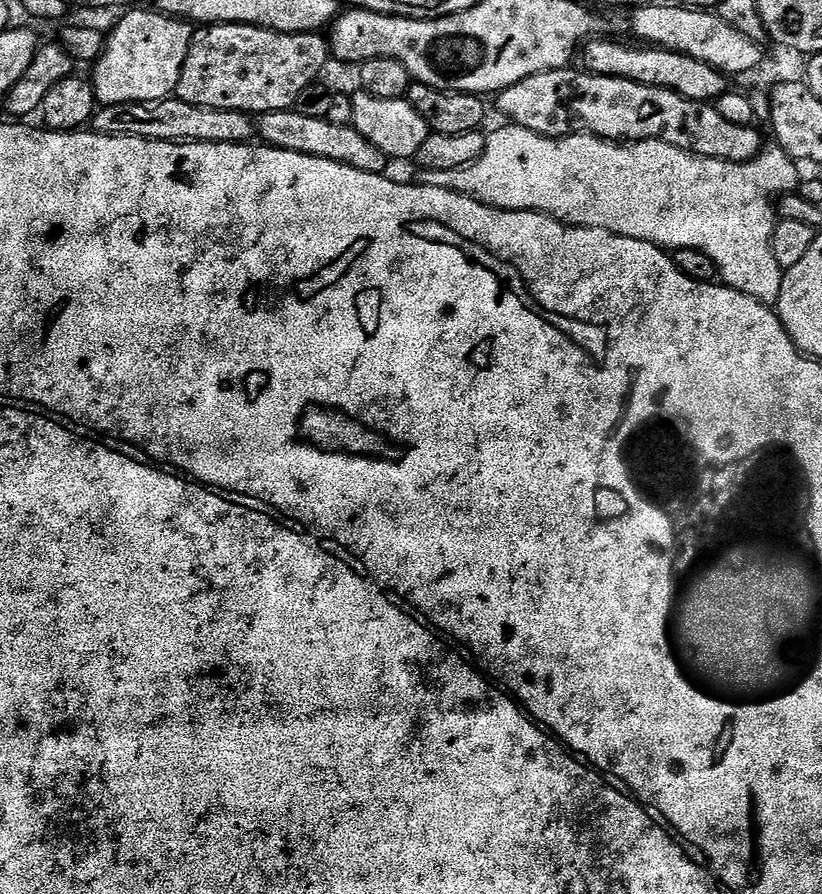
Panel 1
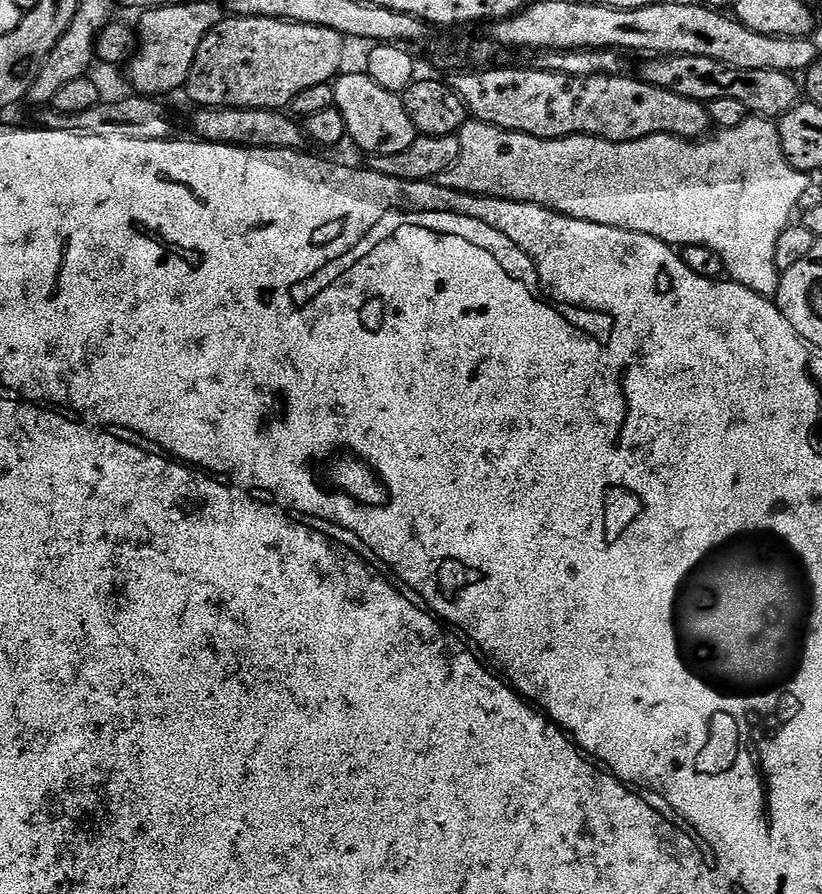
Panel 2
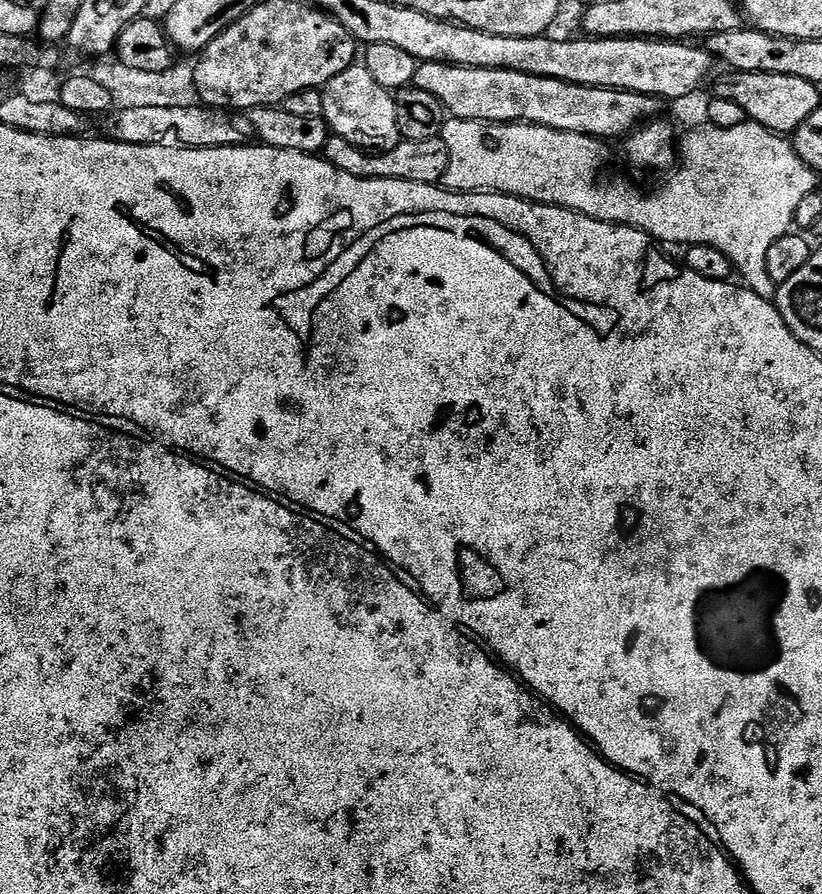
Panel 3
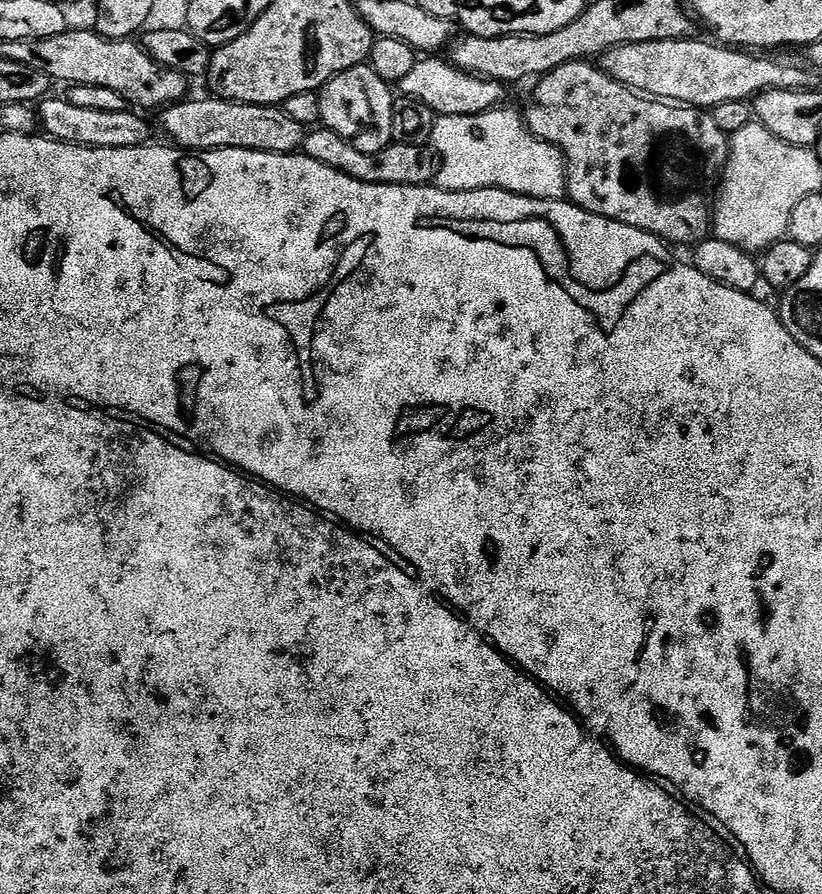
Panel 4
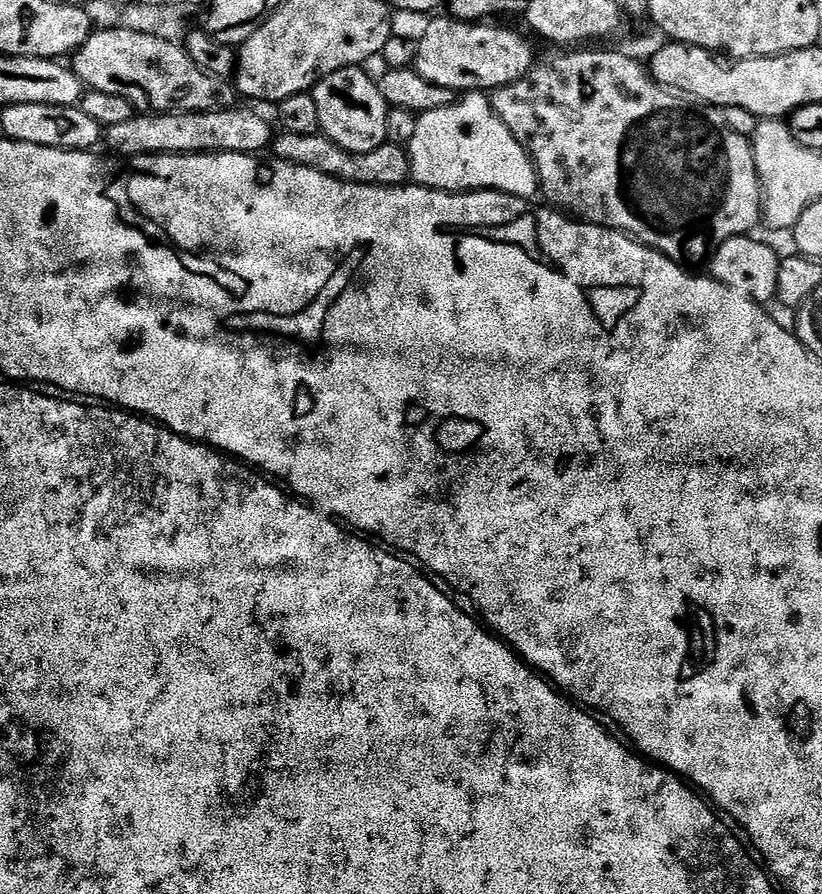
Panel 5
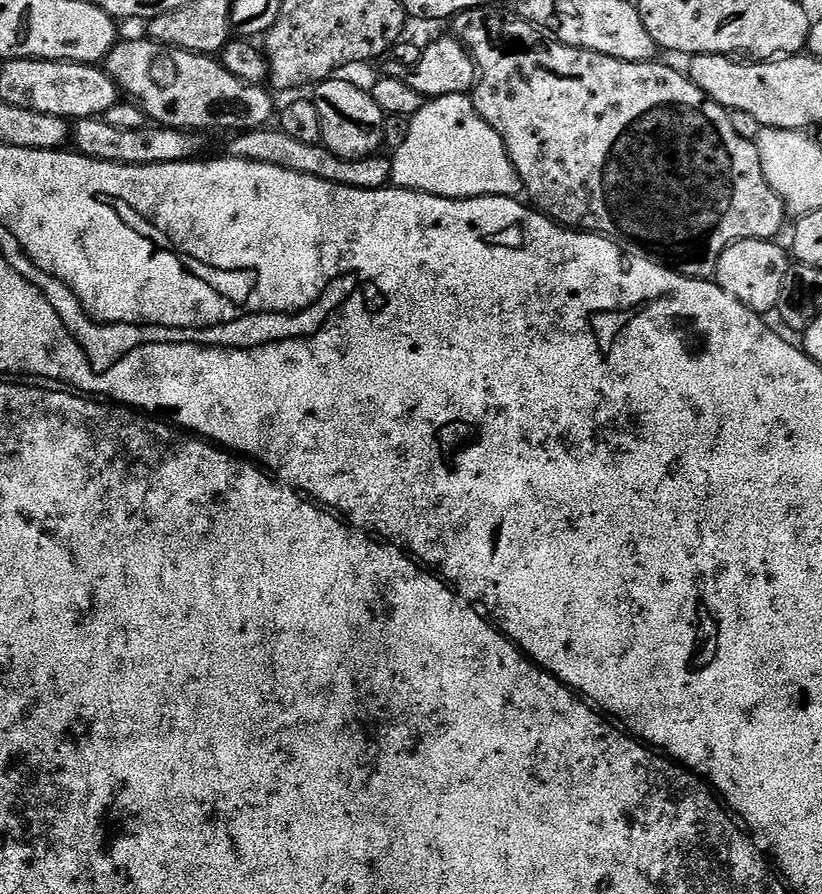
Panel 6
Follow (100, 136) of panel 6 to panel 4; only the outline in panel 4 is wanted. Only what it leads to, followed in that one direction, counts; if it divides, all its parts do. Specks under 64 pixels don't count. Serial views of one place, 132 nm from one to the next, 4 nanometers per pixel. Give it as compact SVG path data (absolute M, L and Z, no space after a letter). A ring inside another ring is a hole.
M185 98L179 104L167 105L159 113L160 124L169 136L171 143L189 153L212 152L215 148L241 148L255 152L273 152L274 154L296 154L304 147L306 128L290 118L283 107L266 104L235 104L233 100L211 98L204 102L196 102Z

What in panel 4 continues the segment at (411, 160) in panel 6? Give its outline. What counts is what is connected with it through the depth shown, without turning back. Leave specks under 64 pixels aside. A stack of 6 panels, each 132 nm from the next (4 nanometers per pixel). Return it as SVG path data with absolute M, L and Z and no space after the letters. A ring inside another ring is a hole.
M508 106L473 116L437 116L431 147L438 157L435 187L443 192L473 192L479 188L501 188L519 196L533 196L536 200L562 200L568 191L568 174L564 156L553 144L539 140Z

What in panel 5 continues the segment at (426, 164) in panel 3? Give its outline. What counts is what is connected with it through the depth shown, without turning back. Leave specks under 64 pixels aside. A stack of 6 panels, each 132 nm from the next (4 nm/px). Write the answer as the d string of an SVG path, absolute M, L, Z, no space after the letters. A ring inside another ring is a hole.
M281 131L270 145L275 159L285 160L298 166L306 166L310 170L318 170L327 176L345 180L348 184L369 184L379 188L398 188L409 183L412 175L407 147L398 144L383 144L378 150L370 150L366 154L354 154L350 150L342 150L331 138L323 134L303 136L288 131Z

